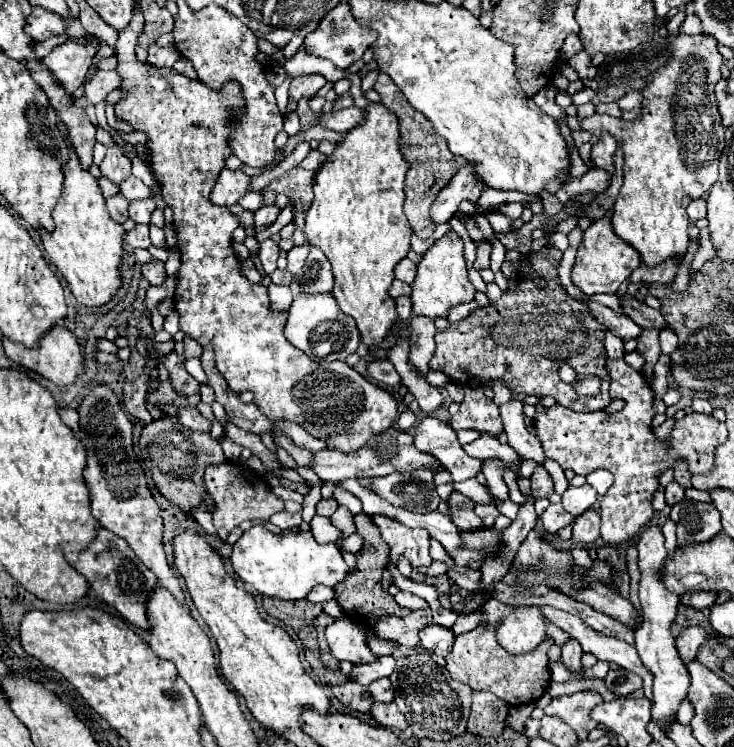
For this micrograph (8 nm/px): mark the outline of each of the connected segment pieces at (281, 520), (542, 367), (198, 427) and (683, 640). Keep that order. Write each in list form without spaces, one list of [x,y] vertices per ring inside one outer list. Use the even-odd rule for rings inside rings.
[[[282,510],[282,512],[274,514],[274,516],[270,518],[270,522],[276,524],[280,530],[290,530],[290,528],[302,524],[302,514],[300,514],[300,512],[298,512],[298,514],[288,514],[288,512]]]
[[[544,246],[538,252],[532,252],[528,256],[532,270],[538,276],[544,276],[544,280],[546,280],[546,296],[544,298],[542,298],[542,286],[536,286],[526,274],[518,274],[516,290],[506,290],[500,300],[490,302],[484,308],[476,308],[470,316],[466,316],[460,322],[450,324],[446,330],[438,330],[434,336],[436,352],[430,360],[430,368],[444,372],[446,376],[452,378],[452,382],[456,382],[460,386],[480,386],[482,382],[488,382],[488,380],[502,380],[512,390],[512,394],[526,394],[526,396],[534,394],[538,398],[554,396],[560,406],[568,406],[574,412],[604,410],[612,402],[612,398],[608,396],[608,386],[610,386],[608,370],[604,368],[606,352],[604,352],[602,338],[604,338],[606,328],[600,322],[596,322],[596,318],[584,308],[584,304],[576,304],[564,292],[560,278],[558,278],[560,258],[562,258],[562,252],[556,250],[554,246]],[[564,362],[576,364],[578,376],[588,376],[588,374],[598,376],[602,380],[600,394],[580,396],[574,392],[574,388],[568,382],[562,382],[558,376],[558,368]]]
[[[186,406],[186,408],[178,408],[178,420],[190,428],[190,430],[196,430],[196,432],[210,432],[212,428],[212,420],[204,418],[196,406]]]
[[[692,626],[692,628],[684,630],[684,632],[678,636],[678,652],[680,652],[680,658],[682,658],[684,662],[694,660],[698,648],[704,644],[706,638],[708,638],[706,632],[704,632],[702,628],[698,628],[698,626]]]

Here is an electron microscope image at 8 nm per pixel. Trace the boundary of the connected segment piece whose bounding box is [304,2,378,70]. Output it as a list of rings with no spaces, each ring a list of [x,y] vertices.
[[[340,2],[332,12],[328,12],[328,16],[324,16],[322,24],[318,24],[316,32],[308,34],[306,40],[304,40],[304,48],[308,54],[314,54],[314,56],[320,56],[320,58],[326,58],[330,62],[334,62],[338,68],[346,70],[350,68],[356,60],[360,60],[364,56],[364,52],[376,42],[378,34],[372,30],[372,28],[366,28],[366,26],[360,26],[356,22],[356,18],[352,16],[352,10],[350,10],[350,4],[348,2]]]

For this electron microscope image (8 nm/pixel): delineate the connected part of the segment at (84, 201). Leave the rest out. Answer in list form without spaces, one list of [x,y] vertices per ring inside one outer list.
[[[76,154],[70,156],[68,168],[64,170],[64,196],[52,212],[56,228],[54,232],[40,232],[44,250],[50,262],[66,278],[74,298],[82,306],[100,308],[108,304],[122,286],[120,262],[124,254],[124,234],[122,224],[114,222],[106,210],[106,202],[96,178],[80,168]]]

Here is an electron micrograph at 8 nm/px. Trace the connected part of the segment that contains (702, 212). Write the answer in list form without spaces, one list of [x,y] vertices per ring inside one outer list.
[[[704,198],[692,200],[690,206],[688,206],[688,216],[690,216],[690,220],[706,218],[706,200],[704,200]]]

